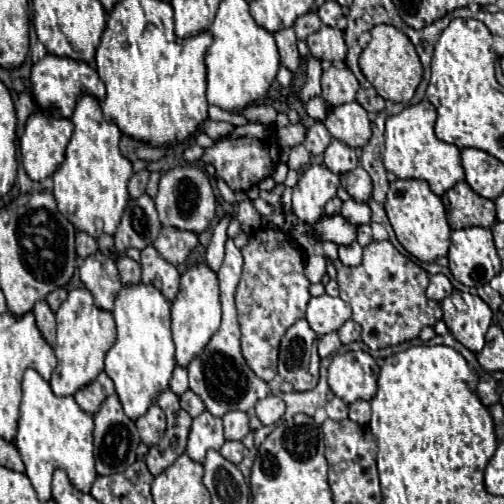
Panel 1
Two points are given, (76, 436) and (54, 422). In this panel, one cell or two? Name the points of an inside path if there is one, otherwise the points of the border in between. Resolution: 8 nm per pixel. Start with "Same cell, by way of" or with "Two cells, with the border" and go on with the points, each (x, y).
Same cell, by way of (76, 434)

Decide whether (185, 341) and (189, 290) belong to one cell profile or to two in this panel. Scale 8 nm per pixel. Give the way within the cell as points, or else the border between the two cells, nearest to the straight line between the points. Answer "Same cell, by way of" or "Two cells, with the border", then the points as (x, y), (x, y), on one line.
Same cell, by way of (193, 335)

